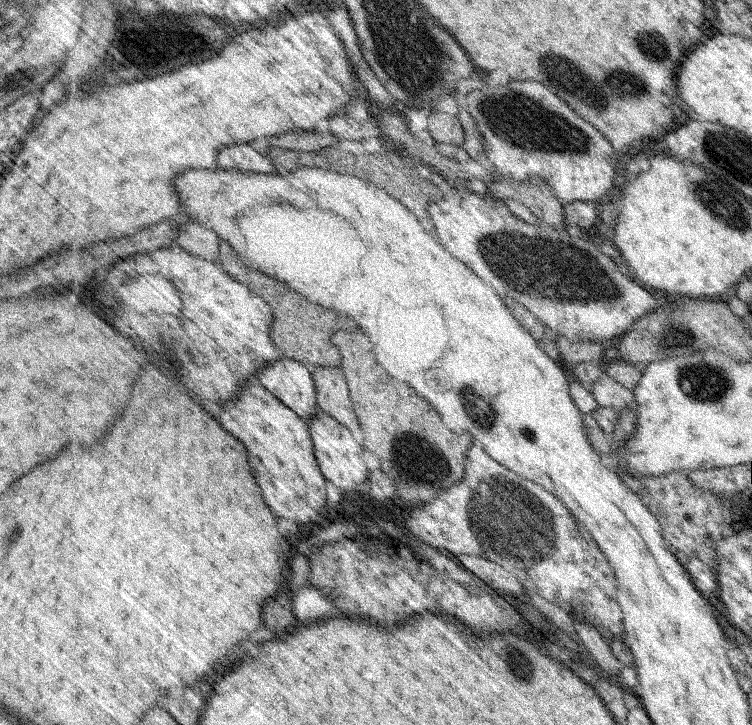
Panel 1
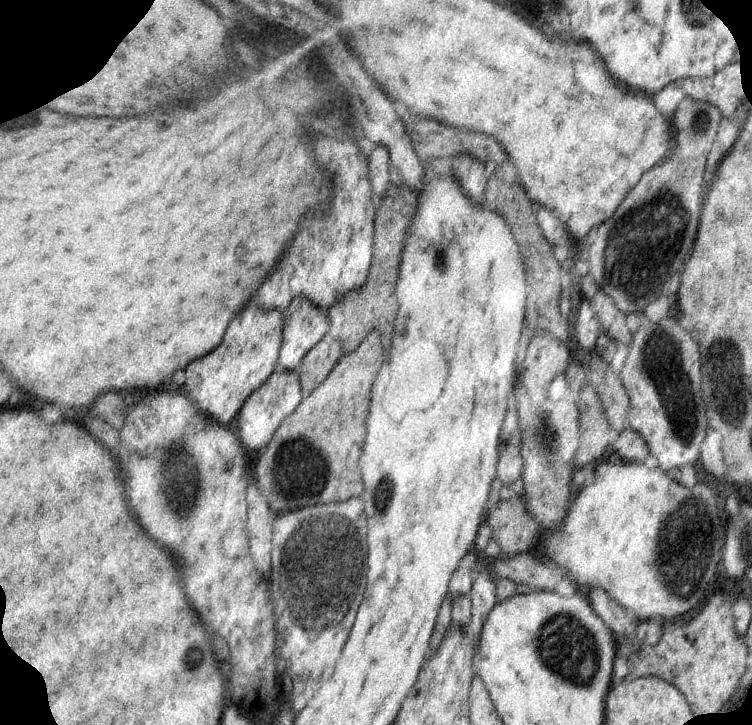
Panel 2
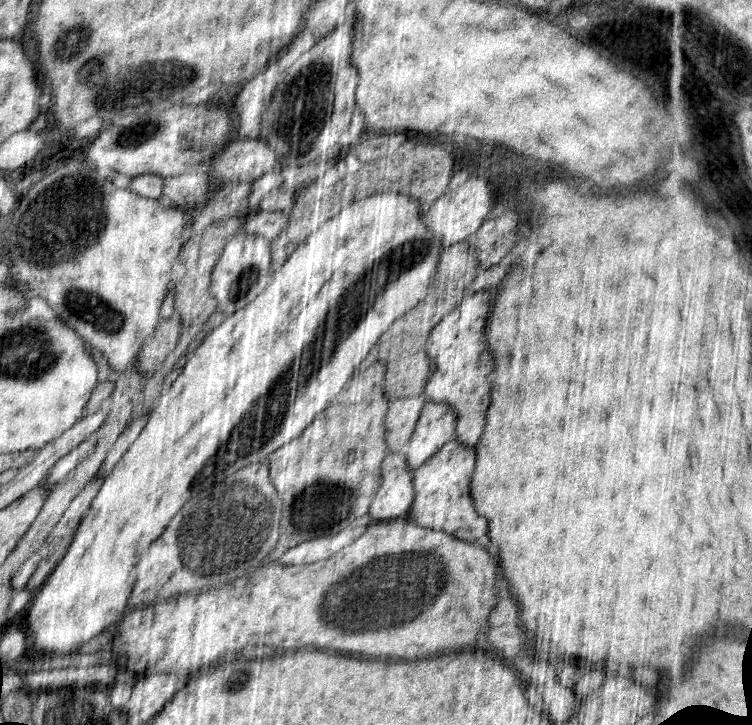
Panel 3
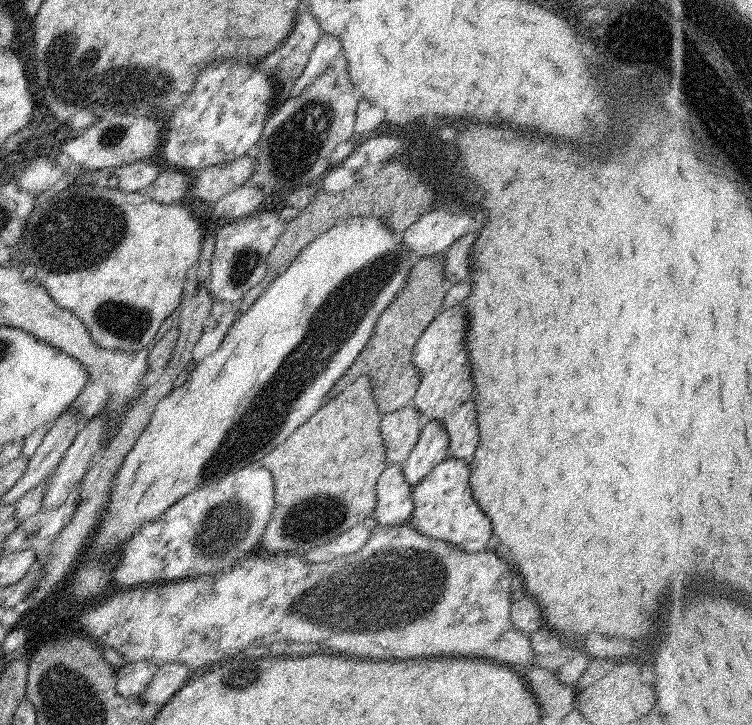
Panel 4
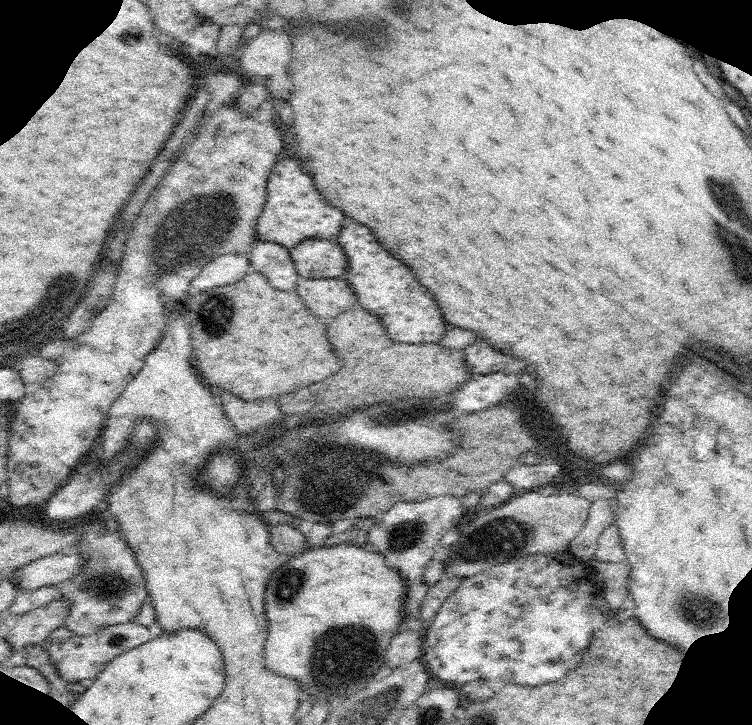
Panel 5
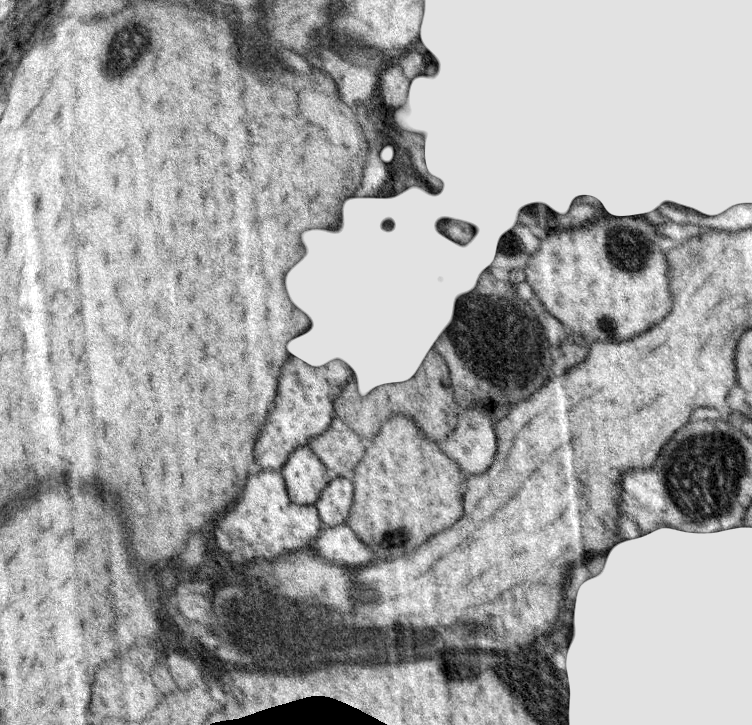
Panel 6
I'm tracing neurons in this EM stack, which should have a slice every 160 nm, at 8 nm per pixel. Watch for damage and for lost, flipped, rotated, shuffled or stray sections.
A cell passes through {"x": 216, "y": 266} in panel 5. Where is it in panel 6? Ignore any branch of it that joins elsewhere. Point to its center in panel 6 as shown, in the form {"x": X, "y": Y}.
{"x": 340, "y": 544}

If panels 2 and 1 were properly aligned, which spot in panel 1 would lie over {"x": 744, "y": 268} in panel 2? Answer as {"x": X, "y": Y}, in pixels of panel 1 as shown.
{"x": 502, "y": 4}

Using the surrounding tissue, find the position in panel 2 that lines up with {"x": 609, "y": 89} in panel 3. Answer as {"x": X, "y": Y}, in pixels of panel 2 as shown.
{"x": 473, "y": 16}

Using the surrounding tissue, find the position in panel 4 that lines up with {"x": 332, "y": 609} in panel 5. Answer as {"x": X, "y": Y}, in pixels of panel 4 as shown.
{"x": 141, "y": 272}

